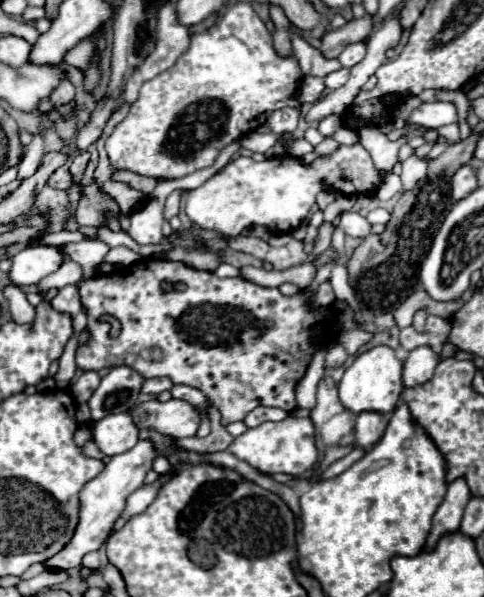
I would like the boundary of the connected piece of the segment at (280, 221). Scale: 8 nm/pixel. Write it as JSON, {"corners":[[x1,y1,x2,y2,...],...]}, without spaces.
{"corners":[[338,145,338,149,334,153,328,155,320,155,318,159,314,159,312,163,302,163,302,159,292,157,292,155,280,155,274,159,264,159,264,161,254,161,252,157,236,157,234,161,230,161,220,173,216,173,214,177,210,177,204,185,200,185,198,189,192,189,188,193,188,201,186,201,186,213,188,217,200,225,202,229,214,229,220,231,222,235,240,235,246,227,250,225,264,225,274,233,286,233,296,229,308,215,308,211,312,209,312,205,316,203,316,195,324,189,330,191,338,191,342,195,374,195,376,187,382,183,384,171,376,169,370,153,360,145]]}

